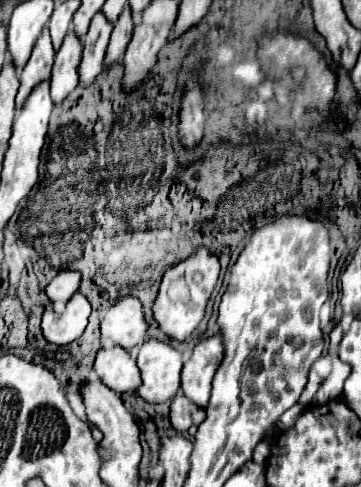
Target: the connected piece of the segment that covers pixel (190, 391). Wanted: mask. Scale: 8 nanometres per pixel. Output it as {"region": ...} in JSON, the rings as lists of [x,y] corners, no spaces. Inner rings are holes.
{"region":[[[212,336],[202,340],[194,352],[192,358],[184,362],[182,368],[182,390],[186,398],[190,398],[194,404],[206,408],[212,392],[212,378],[224,358],[222,350],[222,338]]]}

